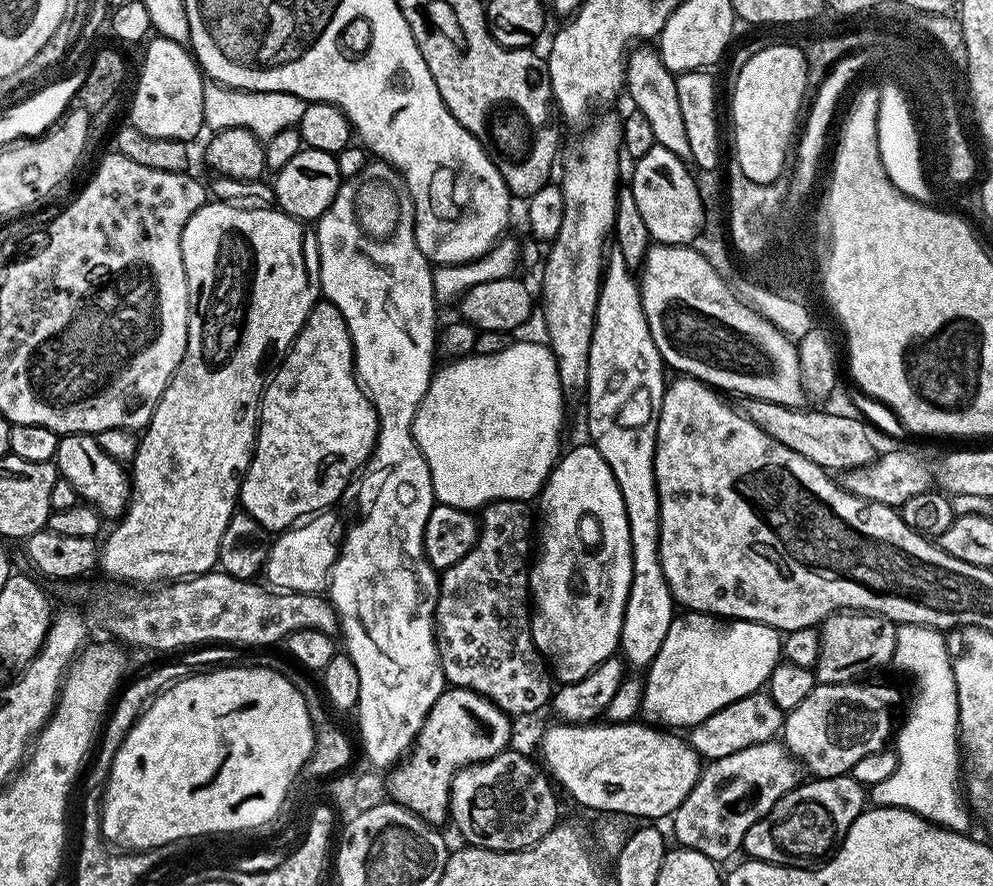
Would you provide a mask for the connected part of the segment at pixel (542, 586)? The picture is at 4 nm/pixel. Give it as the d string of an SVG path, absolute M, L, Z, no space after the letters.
M591 442L583 443L584 444L578 445L577 448L570 449L569 452L567 449L567 451L557 459L552 473L548 475L548 480L540 490L538 497L538 503L540 503L540 516L538 512L538 548L540 544L540 553L538 553L537 556L535 553L534 563L531 565L528 573L528 591L532 603L530 615L532 617L534 646L540 651L553 677L555 677L560 684L578 682L582 678L586 678L586 674L590 674L594 670L594 666L601 664L606 657L613 655L613 653L619 649L624 607L626 606L626 598L628 597L630 582L632 581L630 526L626 518L626 506L622 502L622 490L610 470L610 466L606 466L606 458L602 458L602 454L598 454L598 450Z

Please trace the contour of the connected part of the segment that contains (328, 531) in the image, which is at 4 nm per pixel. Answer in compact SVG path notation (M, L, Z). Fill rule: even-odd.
M325 510L313 515L311 519L299 526L284 529L271 541L268 549L268 560L264 563L262 576L263 579L269 580L267 583L273 589L285 592L315 592L317 594L323 593L327 589L328 578L332 575L332 567L338 551L338 532L336 536L336 516L334 513L335 511Z

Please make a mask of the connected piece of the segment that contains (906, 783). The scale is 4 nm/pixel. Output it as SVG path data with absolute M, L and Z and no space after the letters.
M924 624L899 625L892 664L916 679L916 697L904 725L901 728L899 725L894 736L897 768L885 781L870 788L871 803L881 808L905 808L929 824L967 833L969 809L961 789L960 792L956 789L956 779L962 776L962 753L958 743L960 711L945 633Z

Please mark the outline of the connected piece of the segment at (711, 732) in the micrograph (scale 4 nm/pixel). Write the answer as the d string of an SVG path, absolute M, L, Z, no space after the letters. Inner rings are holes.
M761 690L730 702L730 706L710 714L710 718L706 718L700 724L692 725L686 739L700 757L711 762L718 758L726 758L726 754L738 754L738 750L746 750L746 746L775 740L781 732L782 711L772 701L769 693Z

